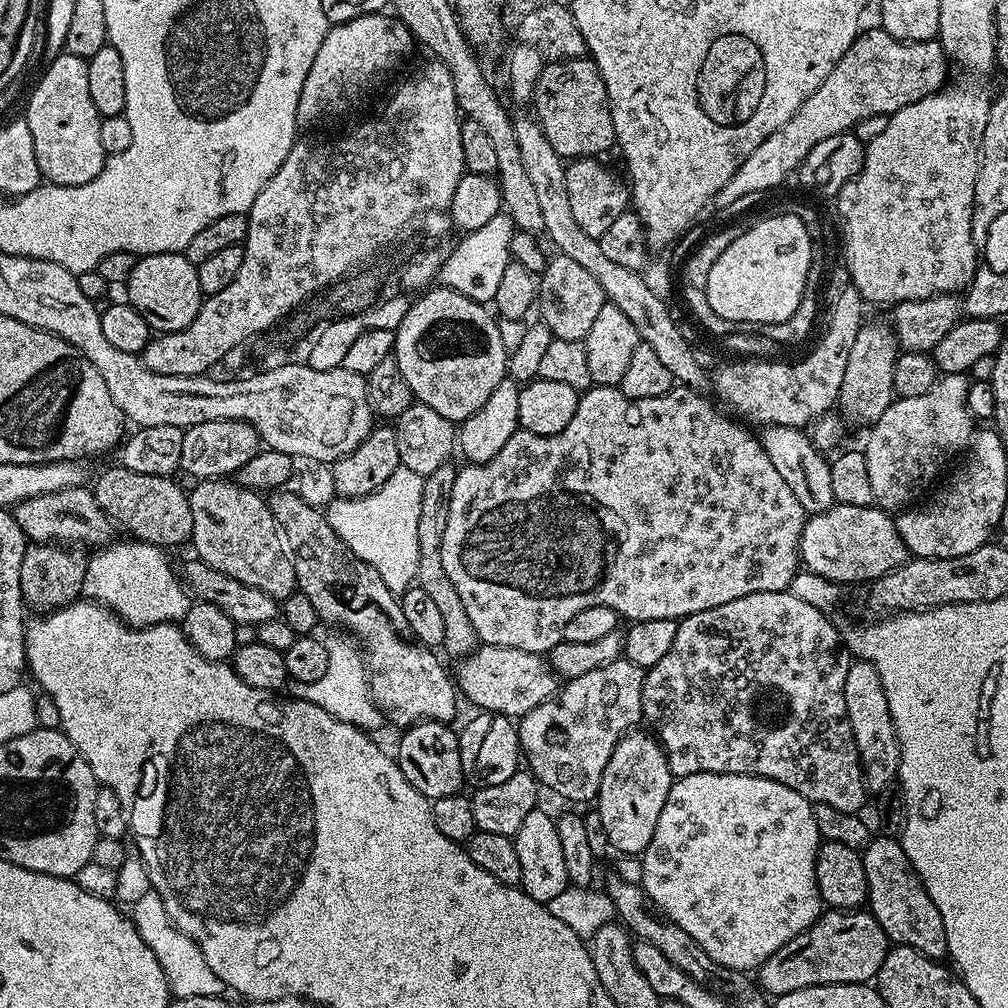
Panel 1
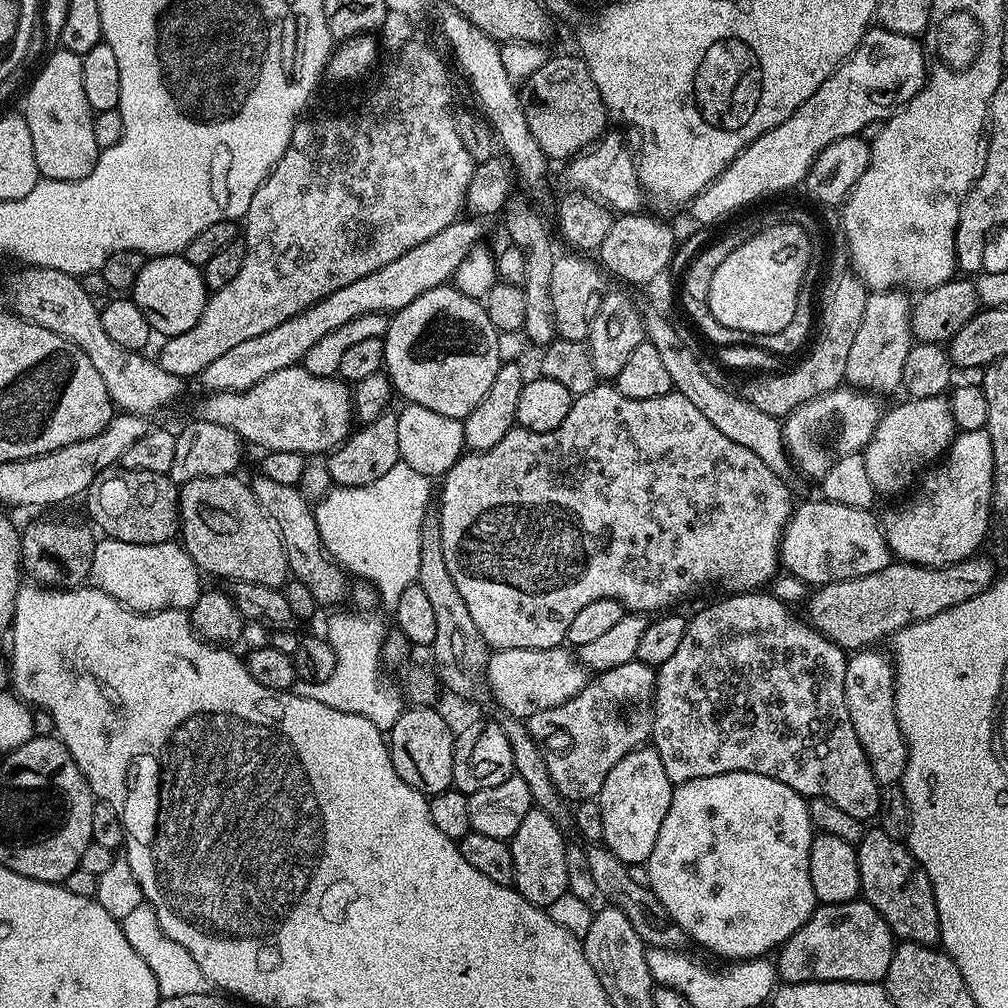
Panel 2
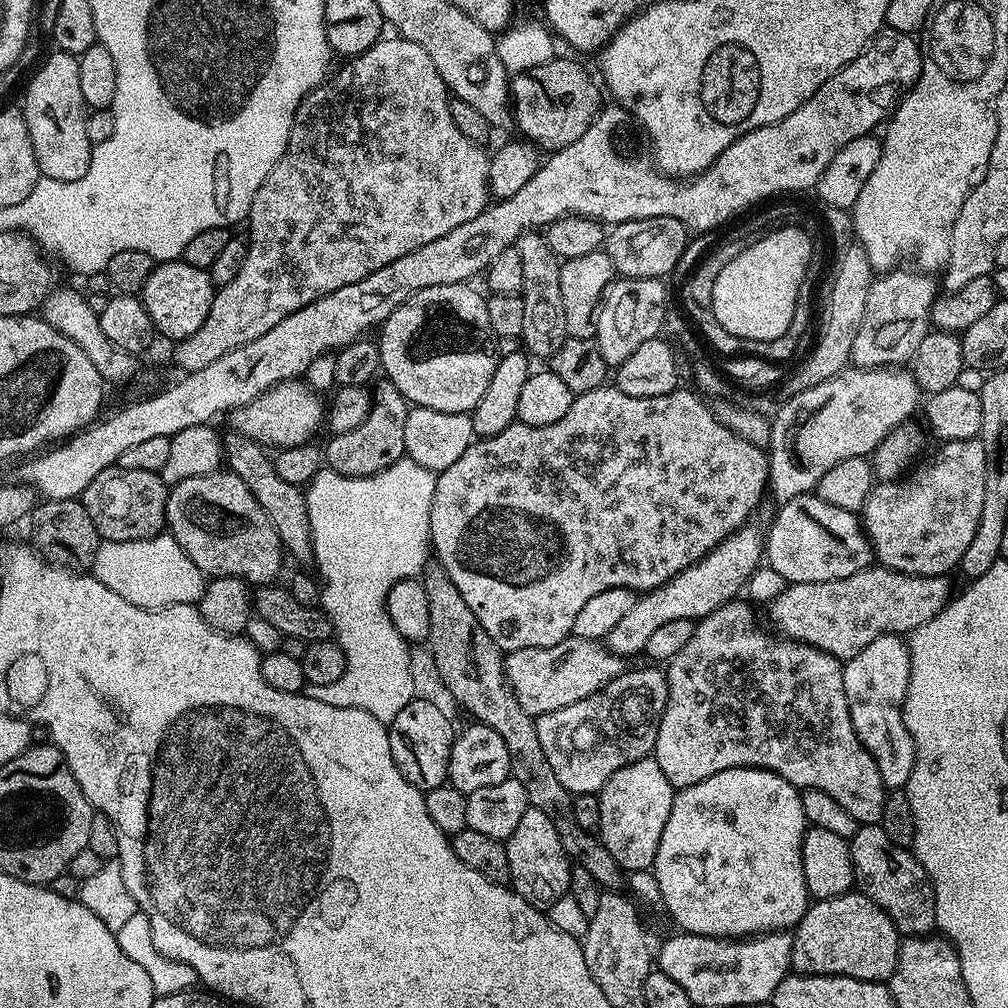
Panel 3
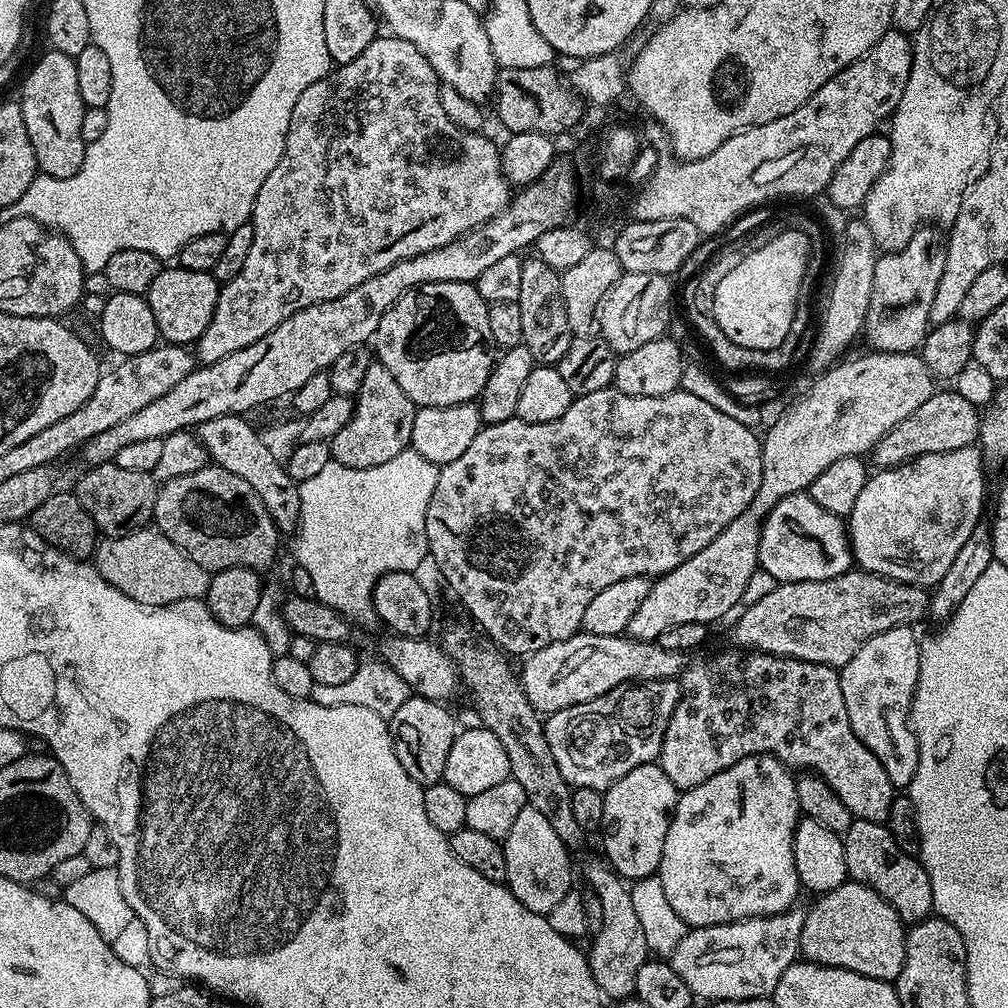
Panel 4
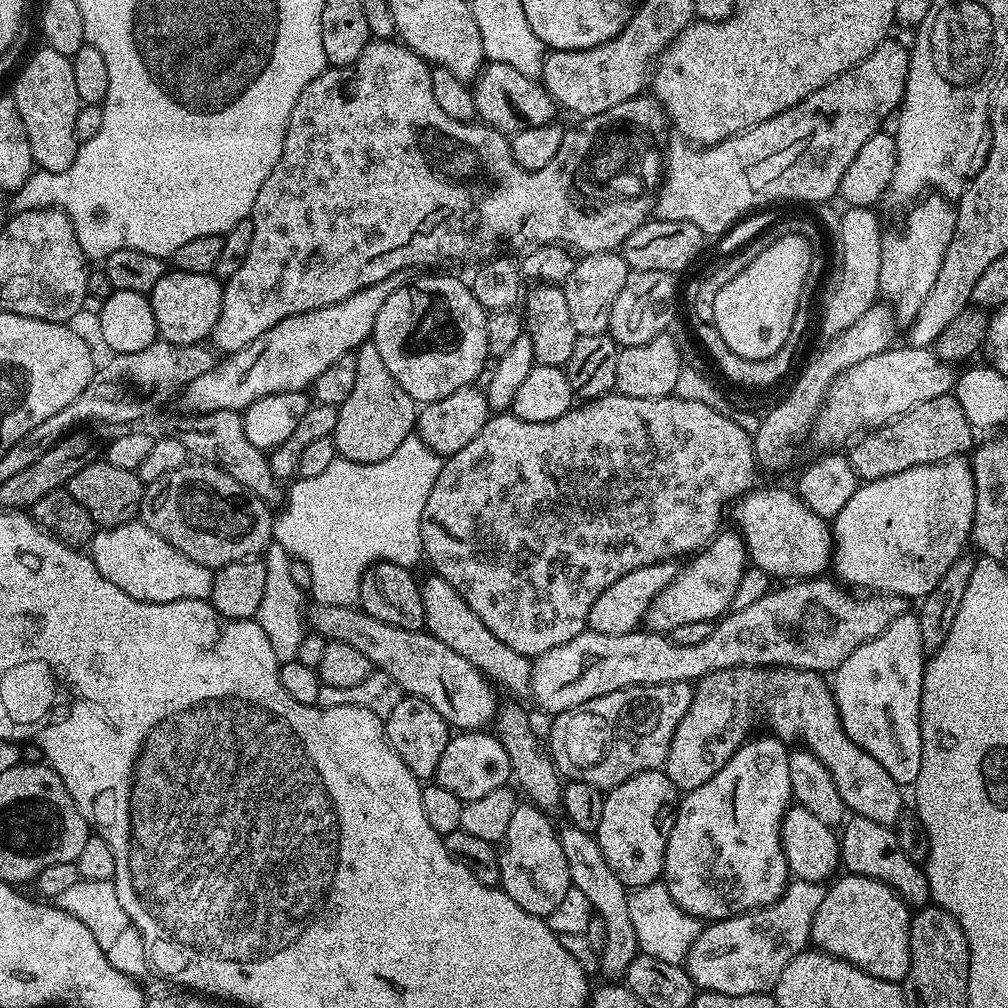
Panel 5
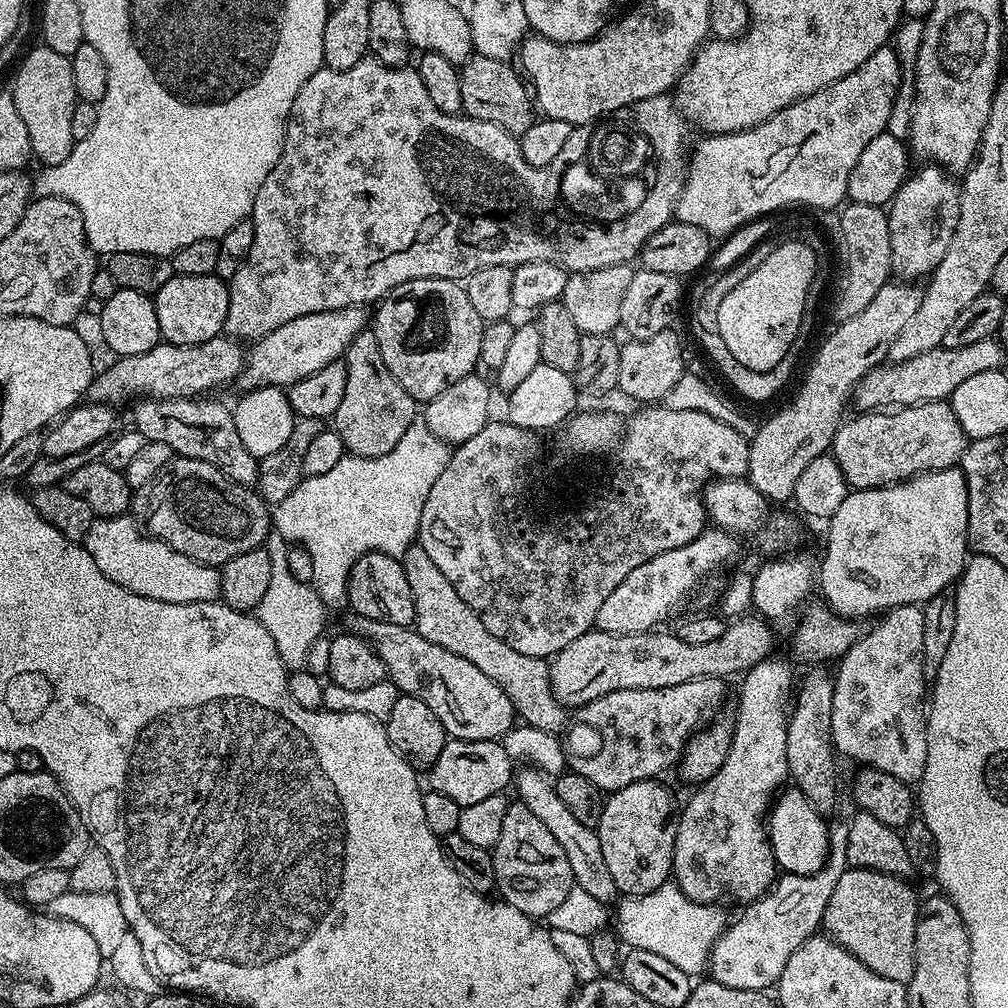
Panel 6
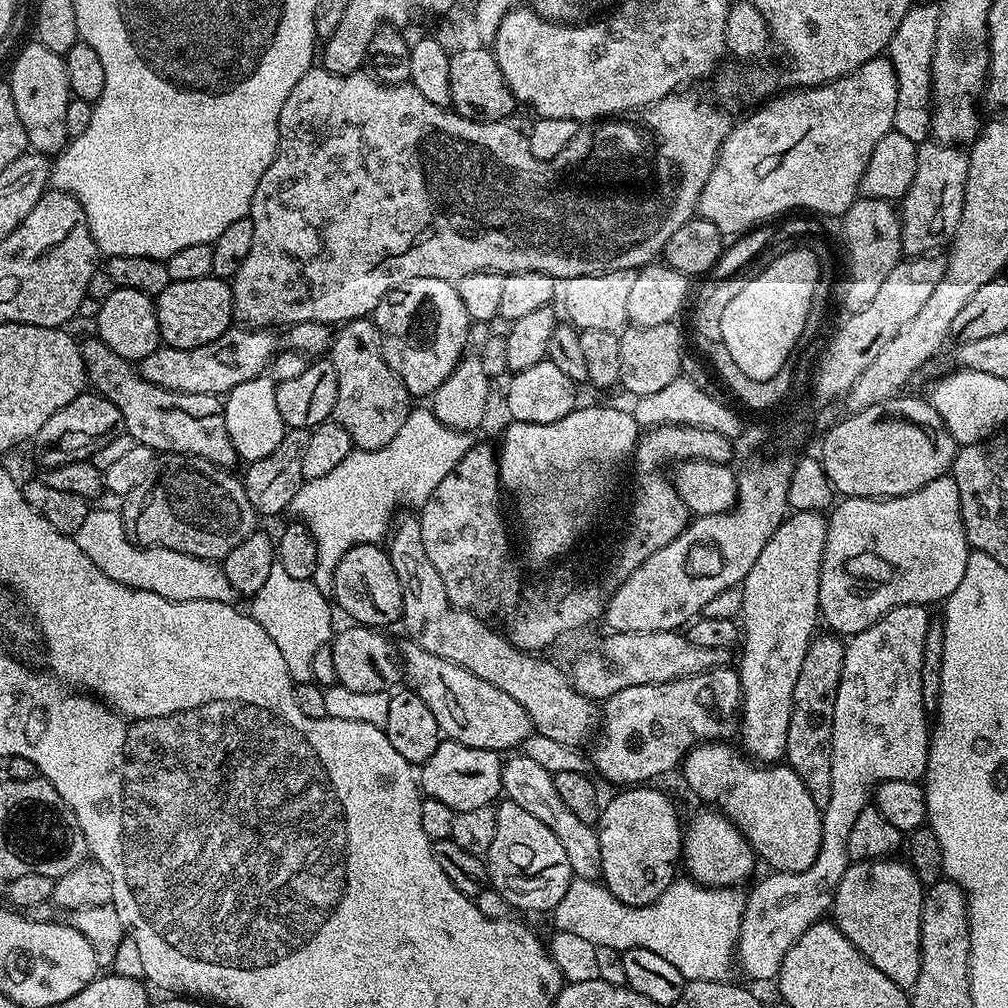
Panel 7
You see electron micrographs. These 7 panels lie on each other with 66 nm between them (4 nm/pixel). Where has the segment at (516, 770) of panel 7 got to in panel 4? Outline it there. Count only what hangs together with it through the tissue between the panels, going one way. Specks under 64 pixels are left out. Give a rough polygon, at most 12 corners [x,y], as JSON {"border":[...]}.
{"border":[[603,859],[584,864],[602,902],[588,965],[613,1001],[650,959],[632,889]]}

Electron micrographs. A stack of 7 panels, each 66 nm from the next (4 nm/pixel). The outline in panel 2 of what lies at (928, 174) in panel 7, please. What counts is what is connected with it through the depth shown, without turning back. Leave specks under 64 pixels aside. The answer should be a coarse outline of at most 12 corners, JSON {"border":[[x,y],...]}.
{"border":[[903,291],[873,292],[844,380],[869,394],[901,387],[914,343]]}

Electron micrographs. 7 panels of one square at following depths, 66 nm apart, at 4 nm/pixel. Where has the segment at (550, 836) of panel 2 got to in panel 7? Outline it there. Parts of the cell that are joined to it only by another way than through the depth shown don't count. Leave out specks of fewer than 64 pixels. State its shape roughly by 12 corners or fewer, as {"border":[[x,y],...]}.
{"border":[[501,799],[486,857],[505,905],[551,913],[574,879],[546,822]]}

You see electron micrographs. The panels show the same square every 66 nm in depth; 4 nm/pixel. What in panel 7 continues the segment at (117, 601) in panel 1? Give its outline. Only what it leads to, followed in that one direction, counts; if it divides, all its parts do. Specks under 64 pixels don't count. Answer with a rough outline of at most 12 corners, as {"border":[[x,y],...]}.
{"border":[[93,507],[78,550],[114,582],[174,602],[232,604],[217,561],[141,546]]}

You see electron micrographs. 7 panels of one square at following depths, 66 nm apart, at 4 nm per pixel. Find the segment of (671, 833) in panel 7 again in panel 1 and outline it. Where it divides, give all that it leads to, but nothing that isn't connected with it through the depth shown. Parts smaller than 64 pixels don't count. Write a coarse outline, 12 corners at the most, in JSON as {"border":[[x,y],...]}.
{"border":[[621,736],[594,801],[611,847],[650,846],[674,779],[659,739]]}

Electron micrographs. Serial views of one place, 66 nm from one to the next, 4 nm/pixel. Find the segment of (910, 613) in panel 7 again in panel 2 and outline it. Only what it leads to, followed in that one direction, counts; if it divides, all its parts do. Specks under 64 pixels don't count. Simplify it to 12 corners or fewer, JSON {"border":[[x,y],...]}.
{"border":[[848,657],[844,701],[877,784],[899,785],[908,747],[892,661]]}

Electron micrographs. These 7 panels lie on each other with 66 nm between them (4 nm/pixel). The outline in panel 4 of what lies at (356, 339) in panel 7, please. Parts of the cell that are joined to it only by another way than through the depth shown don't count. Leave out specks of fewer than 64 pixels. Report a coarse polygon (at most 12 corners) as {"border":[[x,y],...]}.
{"border":[[372,363],[350,422],[330,442],[351,468],[390,462],[411,445],[417,407]]}

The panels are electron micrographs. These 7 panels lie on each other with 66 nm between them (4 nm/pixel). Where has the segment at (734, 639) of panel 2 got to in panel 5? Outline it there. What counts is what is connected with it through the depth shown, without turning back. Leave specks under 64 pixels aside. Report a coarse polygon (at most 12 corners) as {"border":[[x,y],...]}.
{"border":[[727,668],[695,681],[662,771],[710,782],[755,720],[800,740],[849,813],[892,828],[902,786],[842,726],[823,675]]}

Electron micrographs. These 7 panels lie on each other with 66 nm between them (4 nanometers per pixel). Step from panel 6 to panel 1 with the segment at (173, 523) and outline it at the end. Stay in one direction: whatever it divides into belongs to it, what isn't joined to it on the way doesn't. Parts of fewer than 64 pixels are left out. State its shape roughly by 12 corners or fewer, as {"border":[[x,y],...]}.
{"border":[[228,478],[188,492],[195,555],[278,602],[294,562],[267,499]]}

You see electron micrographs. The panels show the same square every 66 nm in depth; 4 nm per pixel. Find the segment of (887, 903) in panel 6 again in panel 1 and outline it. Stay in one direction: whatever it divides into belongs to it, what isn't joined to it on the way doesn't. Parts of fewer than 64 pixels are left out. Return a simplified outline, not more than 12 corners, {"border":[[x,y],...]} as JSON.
{"border":[[824,910],[758,969],[775,998],[875,981],[890,947],[867,910]]}

